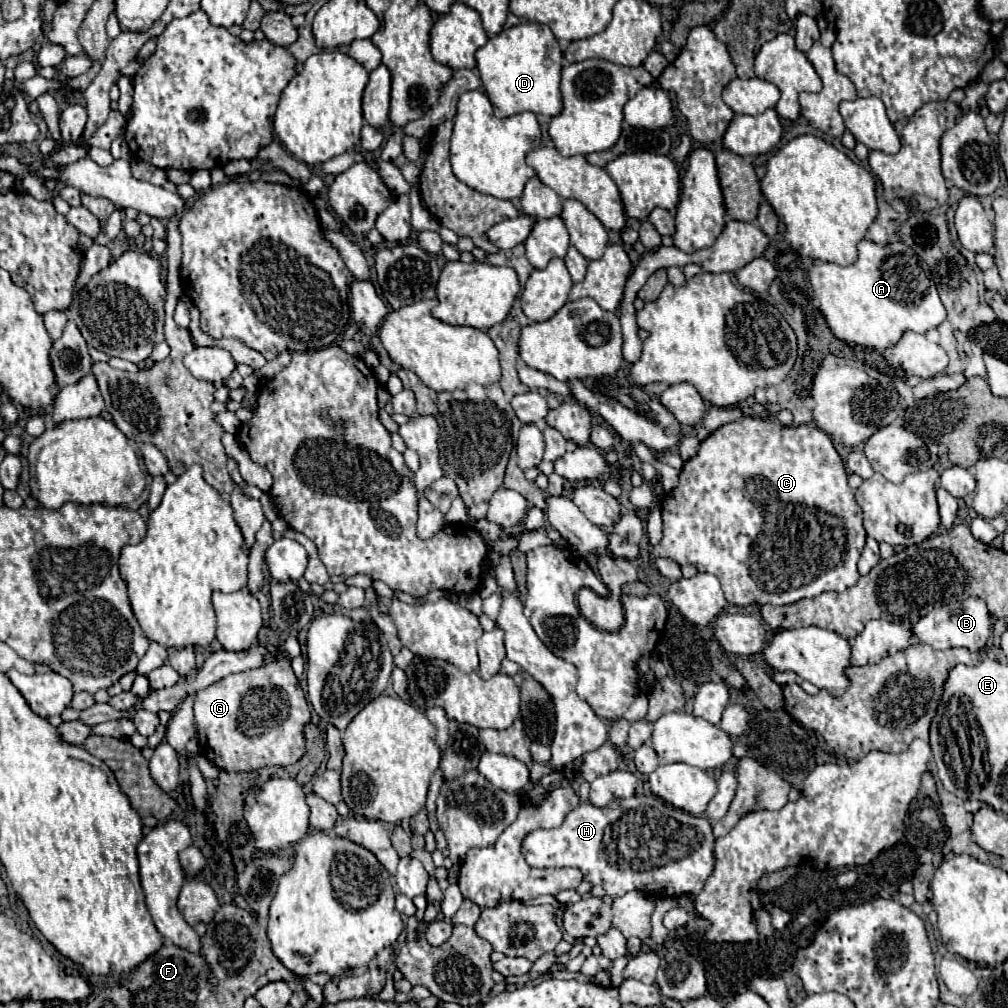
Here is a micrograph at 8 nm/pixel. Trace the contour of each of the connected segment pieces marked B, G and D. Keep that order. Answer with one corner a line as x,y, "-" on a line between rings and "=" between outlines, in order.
971,596
963,602
945,604
941,608
931,610
931,614
923,616
913,626
913,634
915,634
917,640
933,646
935,650
949,650
949,648
955,648
955,646
963,646
971,652
977,652
977,650
985,648
985,644
991,636
991,614
987,610
987,604
981,598
=
283,644
277,646
275,654
267,654
259,668
229,674
219,682
195,694
195,722
199,752
209,758
219,770
227,772
249,772
265,766
289,766
295,764
305,752
305,726
311,722
311,712
301,688
299,678
293,674
291,658
=
521,22
513,28
505,28
495,38
489,38
487,46
479,48
475,58
483,88
495,108
497,118
533,112
536,116
552,119
563,110
563,98
559,90
563,52
547,26

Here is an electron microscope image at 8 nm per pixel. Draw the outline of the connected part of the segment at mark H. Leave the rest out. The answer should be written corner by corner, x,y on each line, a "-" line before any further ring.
631,796
605,808
579,804
563,826
531,832
521,846
533,868
579,868
591,884
601,884
611,898
641,890
653,896
699,894
715,868
715,838
703,816
679,810
657,796

